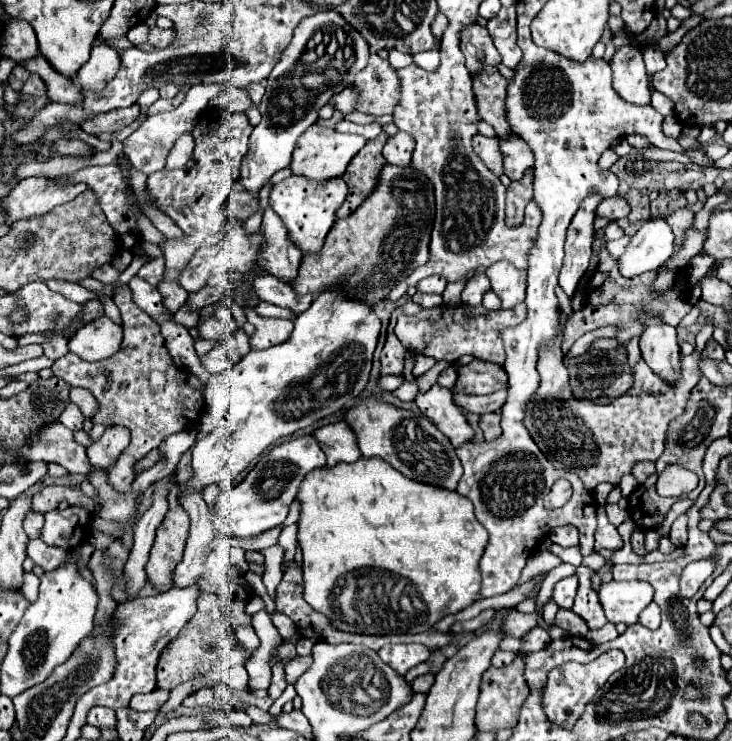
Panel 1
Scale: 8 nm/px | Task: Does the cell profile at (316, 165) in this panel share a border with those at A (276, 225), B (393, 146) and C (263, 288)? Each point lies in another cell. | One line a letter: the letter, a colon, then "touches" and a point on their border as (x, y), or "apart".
A: apart
B: apart
C: apart

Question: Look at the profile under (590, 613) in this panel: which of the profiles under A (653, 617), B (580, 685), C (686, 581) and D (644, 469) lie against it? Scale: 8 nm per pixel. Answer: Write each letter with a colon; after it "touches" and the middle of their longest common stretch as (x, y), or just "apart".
A: apart
B: apart
C: apart
D: apart

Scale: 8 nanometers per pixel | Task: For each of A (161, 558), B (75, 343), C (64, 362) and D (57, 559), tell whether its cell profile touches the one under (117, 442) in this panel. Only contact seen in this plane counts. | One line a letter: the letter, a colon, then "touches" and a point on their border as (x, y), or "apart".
A: apart
B: apart
C: touches (126, 446)
D: apart

